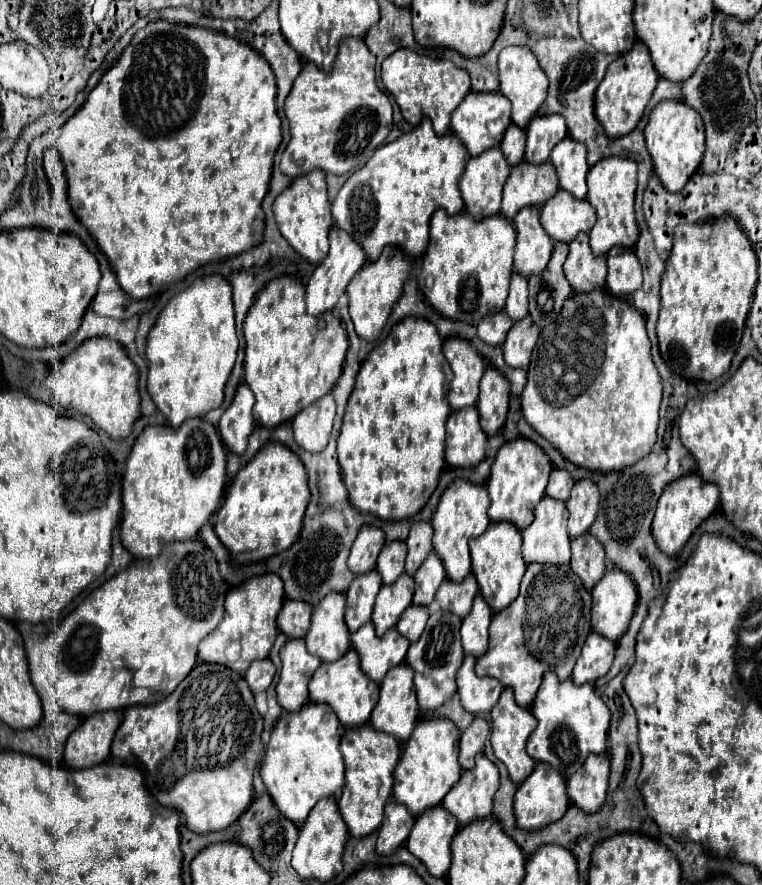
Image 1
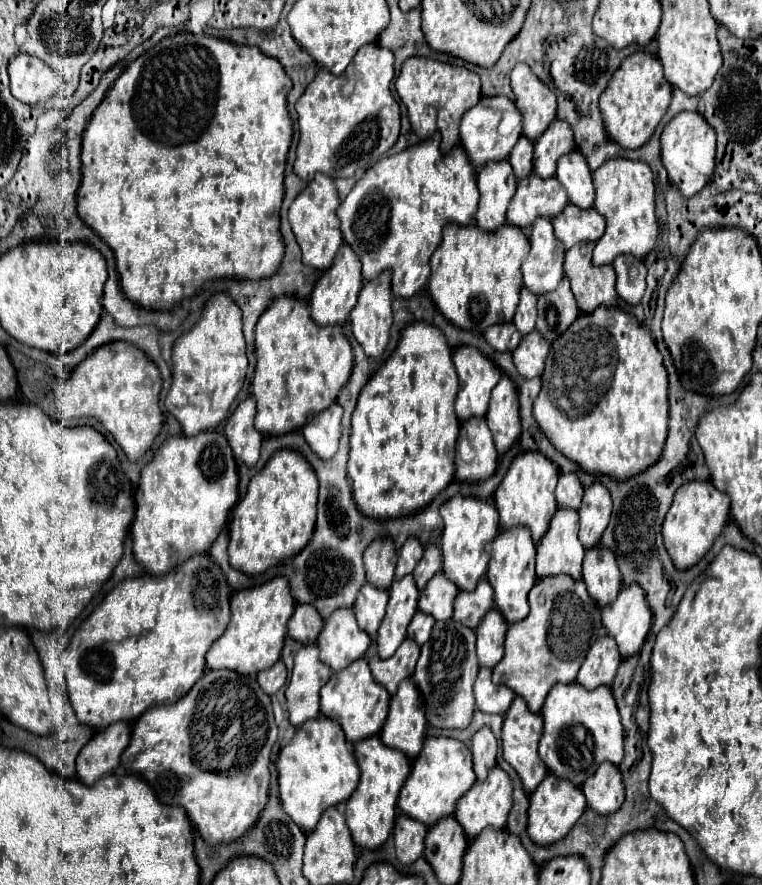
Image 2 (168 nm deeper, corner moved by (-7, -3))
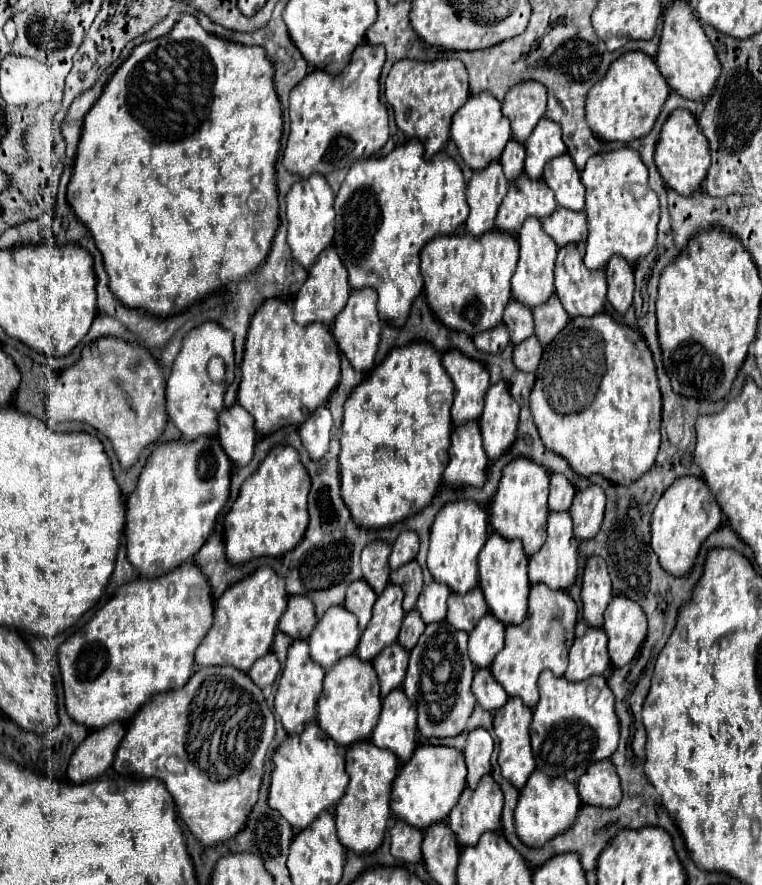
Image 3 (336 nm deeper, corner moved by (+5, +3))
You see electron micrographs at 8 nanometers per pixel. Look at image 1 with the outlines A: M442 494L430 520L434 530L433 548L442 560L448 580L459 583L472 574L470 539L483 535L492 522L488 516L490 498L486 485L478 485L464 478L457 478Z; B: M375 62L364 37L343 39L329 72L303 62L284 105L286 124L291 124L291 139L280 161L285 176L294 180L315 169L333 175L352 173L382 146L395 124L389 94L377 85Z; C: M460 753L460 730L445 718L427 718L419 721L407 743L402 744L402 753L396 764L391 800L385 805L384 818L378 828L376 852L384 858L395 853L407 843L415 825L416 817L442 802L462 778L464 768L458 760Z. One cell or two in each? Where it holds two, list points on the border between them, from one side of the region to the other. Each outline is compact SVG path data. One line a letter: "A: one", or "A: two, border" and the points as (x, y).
A: one
B: one
C: two, border (391, 800), (401, 803), (415, 817)

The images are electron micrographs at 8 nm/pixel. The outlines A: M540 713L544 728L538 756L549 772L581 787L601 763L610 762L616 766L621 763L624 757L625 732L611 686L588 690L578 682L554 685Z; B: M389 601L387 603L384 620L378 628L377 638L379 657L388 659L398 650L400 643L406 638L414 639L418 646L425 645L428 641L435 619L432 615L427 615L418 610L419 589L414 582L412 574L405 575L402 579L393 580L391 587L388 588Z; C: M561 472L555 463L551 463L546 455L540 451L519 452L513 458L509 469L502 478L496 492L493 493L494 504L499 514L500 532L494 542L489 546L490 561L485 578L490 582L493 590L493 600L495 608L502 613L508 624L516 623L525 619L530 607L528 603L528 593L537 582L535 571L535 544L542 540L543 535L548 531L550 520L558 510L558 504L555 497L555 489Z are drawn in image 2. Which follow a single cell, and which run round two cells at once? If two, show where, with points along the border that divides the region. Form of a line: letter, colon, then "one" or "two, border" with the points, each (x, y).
A: one
B: two, border (417, 609), (407, 624), (407, 637)
C: two, border (501, 530), (523, 525), (529, 529), (534, 544)

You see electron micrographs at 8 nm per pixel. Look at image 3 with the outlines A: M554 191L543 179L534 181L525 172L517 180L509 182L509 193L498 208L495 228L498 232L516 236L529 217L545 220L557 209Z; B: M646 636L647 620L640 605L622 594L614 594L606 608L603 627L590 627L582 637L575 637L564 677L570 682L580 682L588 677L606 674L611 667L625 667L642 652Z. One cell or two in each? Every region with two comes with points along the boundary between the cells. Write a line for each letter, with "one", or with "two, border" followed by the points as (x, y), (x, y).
A: one
B: two, border (600, 628), (607, 637), (606, 647), (612, 666)

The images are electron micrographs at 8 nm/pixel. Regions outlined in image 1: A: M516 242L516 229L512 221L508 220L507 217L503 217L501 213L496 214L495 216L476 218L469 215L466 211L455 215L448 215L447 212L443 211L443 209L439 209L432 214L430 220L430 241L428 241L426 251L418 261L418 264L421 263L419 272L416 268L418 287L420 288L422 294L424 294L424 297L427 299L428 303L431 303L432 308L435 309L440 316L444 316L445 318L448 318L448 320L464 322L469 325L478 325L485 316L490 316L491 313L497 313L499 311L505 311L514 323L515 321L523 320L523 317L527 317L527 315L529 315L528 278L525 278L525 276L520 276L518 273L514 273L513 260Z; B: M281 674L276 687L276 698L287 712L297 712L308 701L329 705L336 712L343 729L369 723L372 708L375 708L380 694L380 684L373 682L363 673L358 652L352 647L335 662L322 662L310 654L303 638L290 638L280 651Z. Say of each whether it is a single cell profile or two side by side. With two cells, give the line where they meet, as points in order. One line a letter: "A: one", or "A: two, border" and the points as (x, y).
A: two, border (513, 272), (508, 285), (504, 310)
B: two, border (322, 663), (313, 672), (307, 684), (309, 700)

